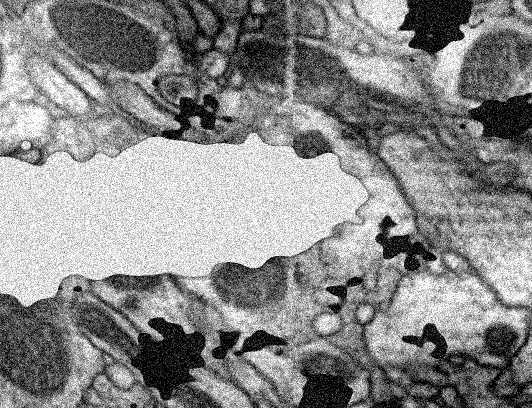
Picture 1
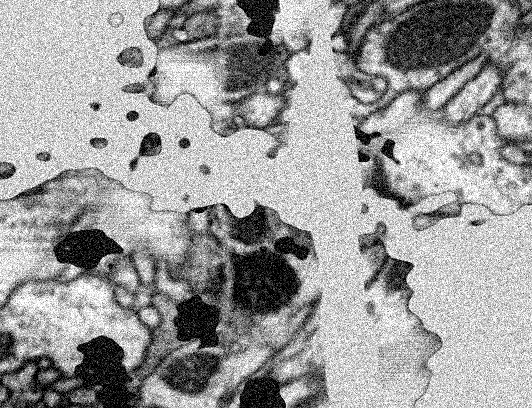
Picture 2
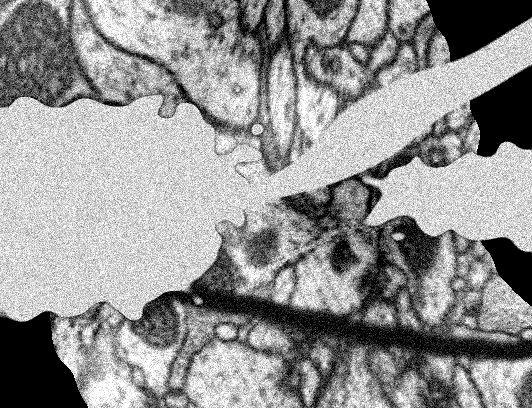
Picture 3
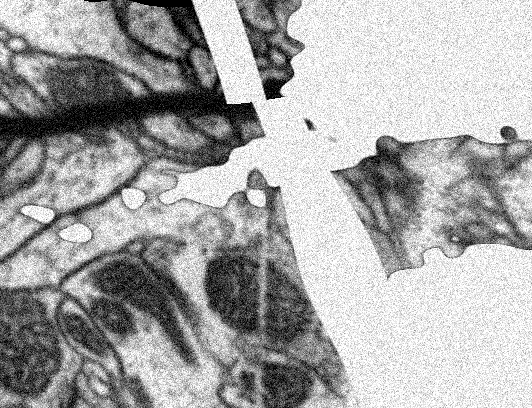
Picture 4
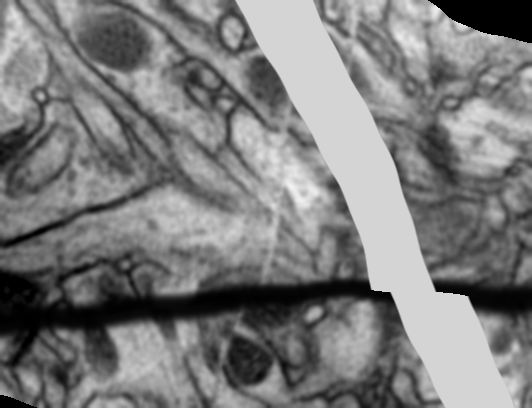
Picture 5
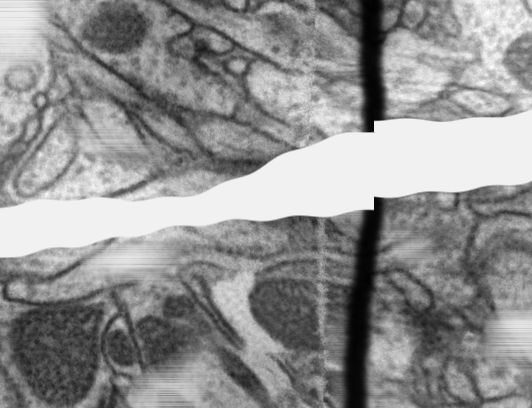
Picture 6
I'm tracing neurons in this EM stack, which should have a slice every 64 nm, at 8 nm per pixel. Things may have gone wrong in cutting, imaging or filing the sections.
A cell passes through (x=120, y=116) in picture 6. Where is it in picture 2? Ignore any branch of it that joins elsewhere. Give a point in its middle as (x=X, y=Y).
(x=478, y=91)

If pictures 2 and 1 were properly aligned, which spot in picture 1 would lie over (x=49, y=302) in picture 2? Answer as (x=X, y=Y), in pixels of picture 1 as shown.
(x=455, y=297)

